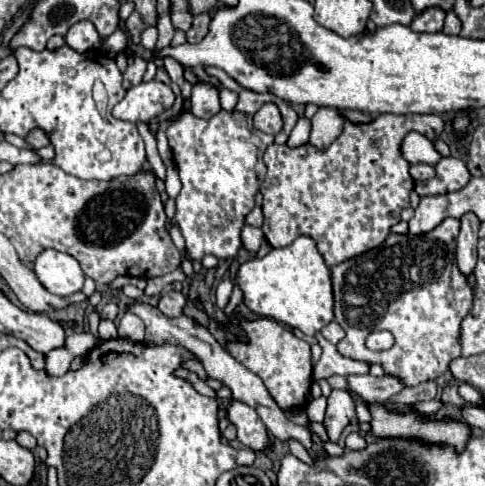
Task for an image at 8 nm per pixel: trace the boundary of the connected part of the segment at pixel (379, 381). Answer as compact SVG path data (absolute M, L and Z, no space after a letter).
M363 374L363 376L347 376L349 386L365 400L365 402L387 402L391 396L399 394L405 384L391 376L391 374L383 374L383 376L371 376L371 374Z

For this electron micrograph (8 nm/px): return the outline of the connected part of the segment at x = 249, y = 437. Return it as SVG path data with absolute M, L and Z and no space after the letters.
M231 400L227 406L227 418L237 428L237 440L247 448L261 452L267 446L267 428L257 412L245 402Z

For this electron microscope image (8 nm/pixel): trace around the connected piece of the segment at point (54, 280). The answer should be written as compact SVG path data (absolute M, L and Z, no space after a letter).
M43 250L35 260L35 274L39 282L57 296L69 296L83 288L85 274L79 262L59 250Z

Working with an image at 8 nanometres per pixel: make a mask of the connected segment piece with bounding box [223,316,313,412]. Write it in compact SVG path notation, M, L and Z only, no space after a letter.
M237 316L239 328L243 330L247 342L243 340L227 340L223 348L245 368L255 372L263 384L269 388L269 394L279 404L281 410L299 410L309 404L311 398L311 380L313 380L313 362L311 362L311 348L305 340L299 340L287 326L271 320L271 318L257 318L247 320Z

